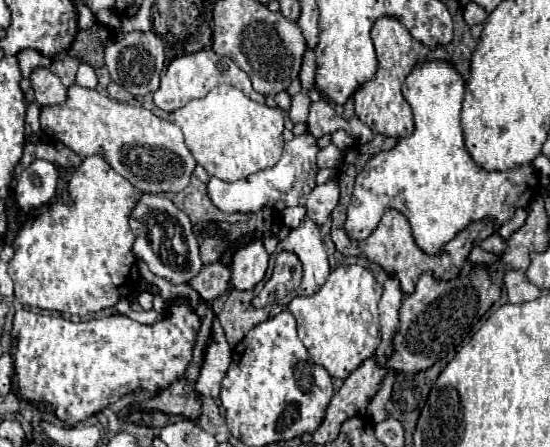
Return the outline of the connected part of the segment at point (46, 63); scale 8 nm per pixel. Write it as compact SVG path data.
M31 49L21 51L21 53L17 55L17 59L19 59L21 75L23 75L25 79L29 79L29 77L31 77L31 73L33 73L33 69L37 69L37 67L45 67L45 69L49 69L49 67L51 67L51 59L43 57L41 53L31 51Z

